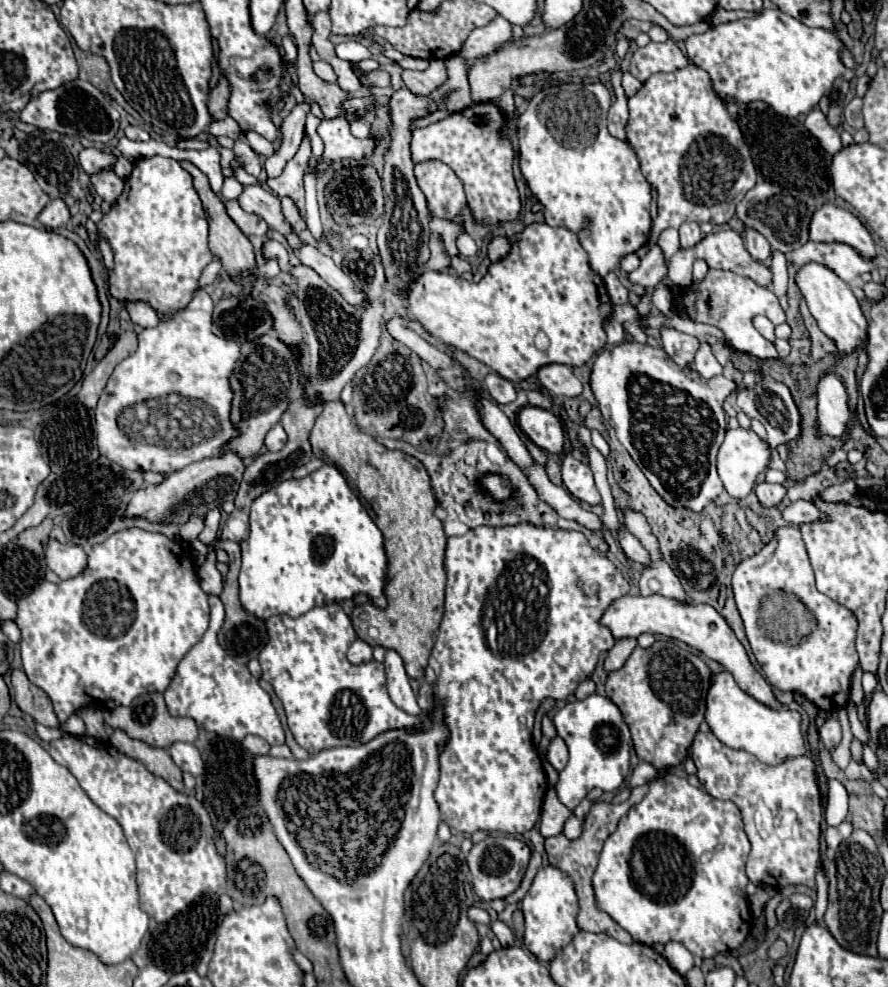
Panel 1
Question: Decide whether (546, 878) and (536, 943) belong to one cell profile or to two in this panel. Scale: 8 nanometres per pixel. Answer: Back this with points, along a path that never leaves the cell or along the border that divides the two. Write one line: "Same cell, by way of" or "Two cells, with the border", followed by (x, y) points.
Same cell, by way of (537, 942)

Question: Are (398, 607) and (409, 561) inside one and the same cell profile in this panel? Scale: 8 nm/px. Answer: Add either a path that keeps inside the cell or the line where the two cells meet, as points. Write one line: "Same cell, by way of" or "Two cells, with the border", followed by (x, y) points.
Same cell, by way of (408, 584)

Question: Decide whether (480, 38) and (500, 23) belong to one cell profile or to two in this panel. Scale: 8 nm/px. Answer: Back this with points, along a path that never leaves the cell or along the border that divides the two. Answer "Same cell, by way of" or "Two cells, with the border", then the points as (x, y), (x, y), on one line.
Same cell, by way of (492, 35)

